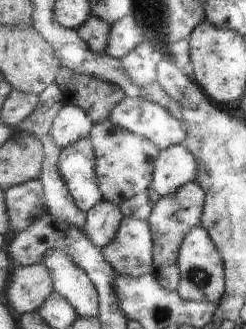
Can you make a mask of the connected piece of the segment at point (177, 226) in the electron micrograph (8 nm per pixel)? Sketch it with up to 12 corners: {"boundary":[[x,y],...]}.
{"boundary":[[198,181],[162,197],[148,221],[155,275],[182,279],[179,252],[202,224],[207,190]]}

